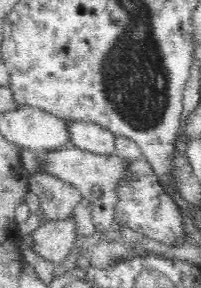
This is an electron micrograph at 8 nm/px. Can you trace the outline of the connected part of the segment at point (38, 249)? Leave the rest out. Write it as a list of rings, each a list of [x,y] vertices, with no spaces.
[[[73,216],[61,220],[41,220],[41,227],[31,237],[31,249],[39,257],[55,265],[71,257],[78,240]]]

